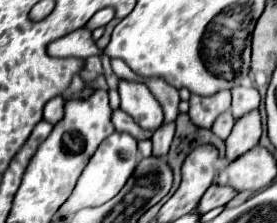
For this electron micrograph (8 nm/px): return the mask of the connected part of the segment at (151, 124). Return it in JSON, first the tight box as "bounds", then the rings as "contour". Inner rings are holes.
{"bounds":[117,80,163,130],"contour":[[[119,80],[117,86],[121,98],[121,110],[125,110],[143,130],[155,130],[163,122],[163,112],[151,90],[141,82]]]}

